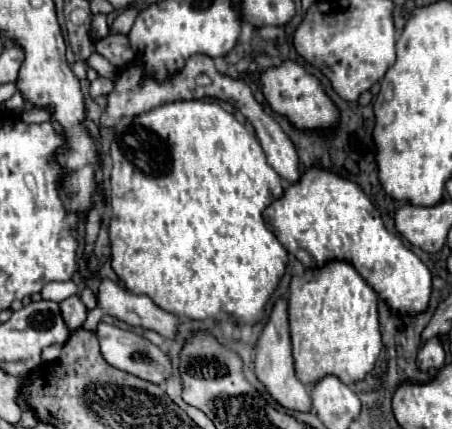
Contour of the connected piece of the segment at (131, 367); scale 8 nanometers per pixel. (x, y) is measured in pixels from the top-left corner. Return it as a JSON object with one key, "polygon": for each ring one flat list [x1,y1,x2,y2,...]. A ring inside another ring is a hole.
{"polygon":[[99,323,95,335,101,345,101,355,113,367,119,367,121,371,127,371,127,373,147,379,151,383,161,383,163,379,167,379,171,375,171,363,169,363,165,351,161,351,157,345,153,345,145,337,141,337,133,331,123,331,123,329,119,329,115,325,107,325,107,323]]}

